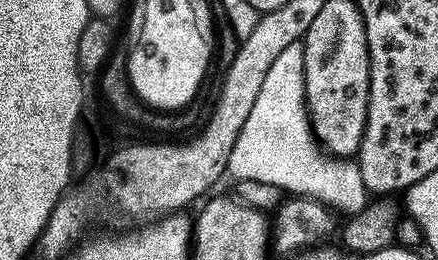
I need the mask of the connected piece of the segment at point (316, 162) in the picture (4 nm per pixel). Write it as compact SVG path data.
M303 42L286 45L286 49L282 49L282 53L274 60L274 65L270 65L266 81L262 81L262 89L246 117L246 125L242 125L238 139L234 141L234 149L230 149L227 174L233 175L236 181L249 179L278 185L280 191L292 197L317 199L344 217L358 214L370 202L370 192L366 181L362 181L359 162L348 157L329 157L316 142L312 121L308 117L308 102L304 96Z

